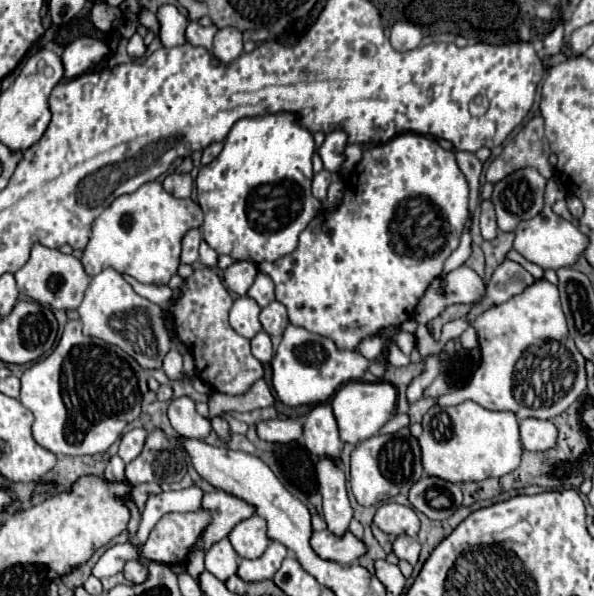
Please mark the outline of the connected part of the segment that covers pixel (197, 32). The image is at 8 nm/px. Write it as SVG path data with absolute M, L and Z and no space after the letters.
M189 25L187 29L187 41L193 47L205 47L207 51L211 51L211 41L213 35L217 33L217 27L201 27L201 25Z

